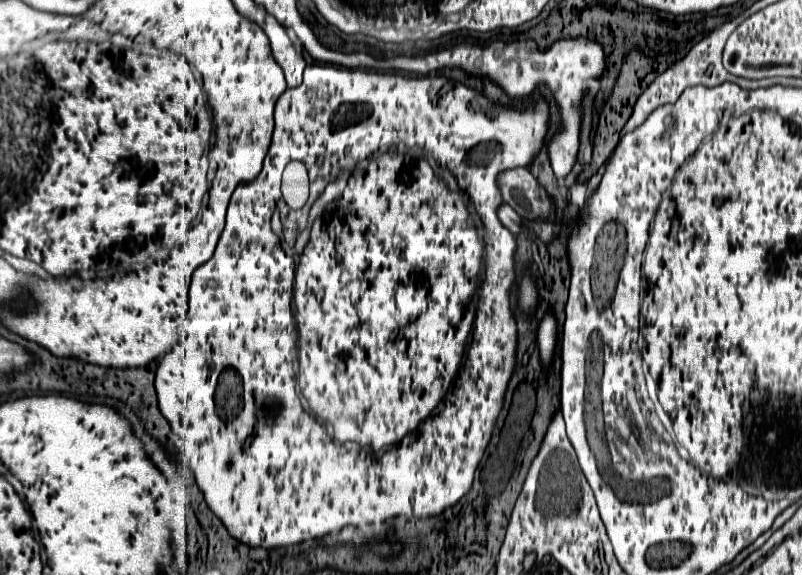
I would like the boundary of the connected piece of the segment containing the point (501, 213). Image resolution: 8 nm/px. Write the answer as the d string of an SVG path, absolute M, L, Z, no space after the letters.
M502 205L500 209L498 209L498 217L500 217L500 221L504 223L504 227L506 229L510 229L510 233L514 233L514 235L518 235L520 233L520 227L522 227L522 219L518 217L518 213L510 207L510 205Z

